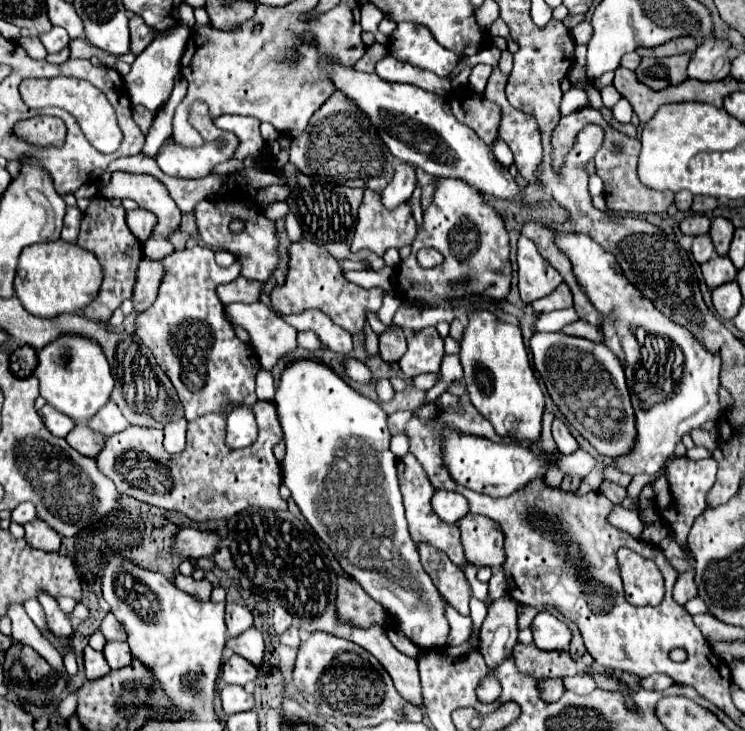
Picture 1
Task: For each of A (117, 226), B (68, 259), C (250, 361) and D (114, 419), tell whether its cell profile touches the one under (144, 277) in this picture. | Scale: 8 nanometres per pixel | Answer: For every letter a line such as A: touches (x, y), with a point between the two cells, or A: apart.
A: touches (135, 278)
B: apart
C: touches (158, 287)
D: apart

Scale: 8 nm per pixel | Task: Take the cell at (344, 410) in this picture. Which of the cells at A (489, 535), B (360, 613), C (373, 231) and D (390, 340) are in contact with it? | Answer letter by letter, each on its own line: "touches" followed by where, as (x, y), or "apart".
A: apart
B: touches (370, 596)
C: apart
D: apart

